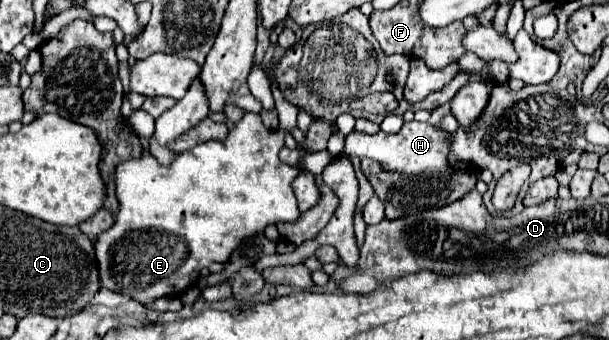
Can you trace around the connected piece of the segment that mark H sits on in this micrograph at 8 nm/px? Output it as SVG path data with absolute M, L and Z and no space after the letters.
M404 122L398 134L364 134L364 132L350 132L344 138L344 154L346 156L358 156L358 158L372 158L384 166L388 172L402 172L402 174L422 174L426 170L438 170L442 174L454 174L456 170L452 168L448 160L450 152L450 138L452 134L448 130L436 128L430 122Z

